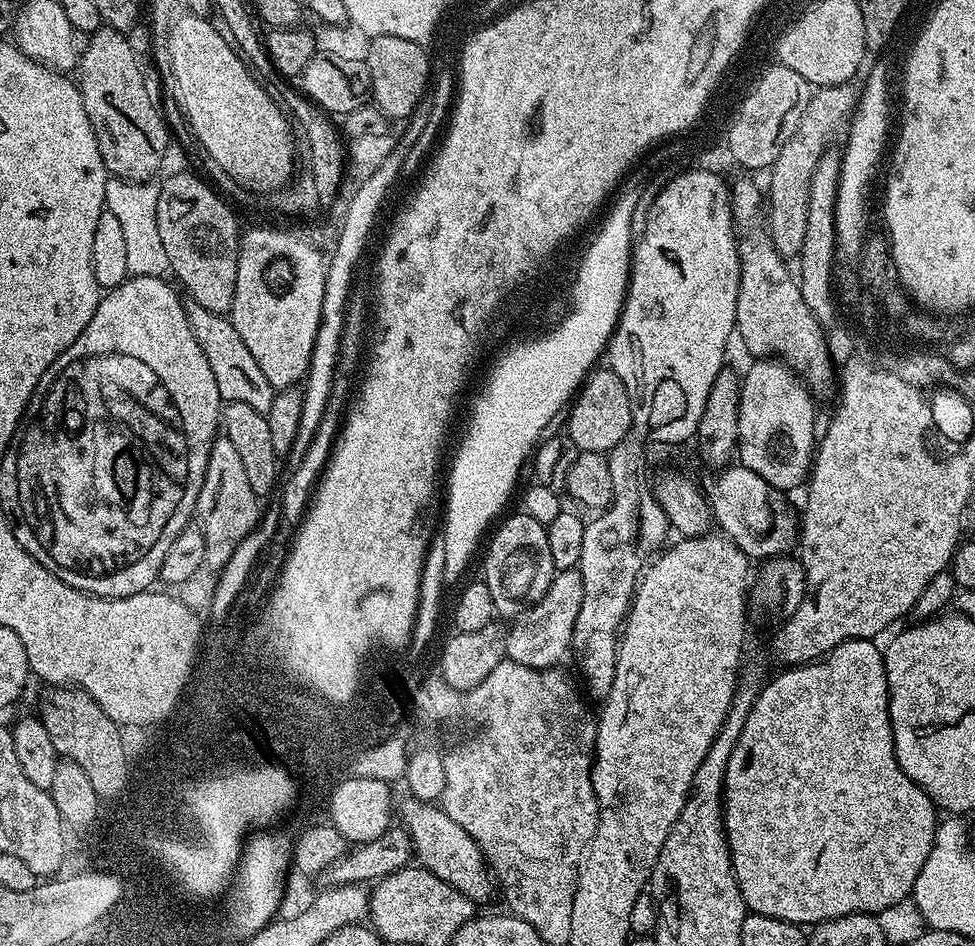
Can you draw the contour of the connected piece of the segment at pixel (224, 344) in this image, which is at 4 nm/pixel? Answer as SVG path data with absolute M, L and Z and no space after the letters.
M191 302L185 303L184 309L194 330L194 338L198 338L198 346L202 346L202 354L206 354L210 370L214 370L214 382L218 382L221 401L246 402L246 406L254 406L254 410L268 413L274 390L270 382L266 382L266 374L262 374L258 362L254 362L254 354L246 350L246 342L242 342L238 330L234 330L231 319Z

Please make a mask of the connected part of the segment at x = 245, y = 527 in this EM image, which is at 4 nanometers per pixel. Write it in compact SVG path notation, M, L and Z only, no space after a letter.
M217 435L210 446L210 454L206 462L206 474L196 499L195 515L202 534L206 538L205 565L217 570L224 568L242 542L257 528L262 520L262 500L250 490L250 482L246 479L246 470L242 466L242 458L234 442L226 435Z

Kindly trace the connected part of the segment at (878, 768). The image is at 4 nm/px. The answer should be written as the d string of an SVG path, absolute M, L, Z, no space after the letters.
M847 640L813 663L787 667L781 676L769 679L761 688L746 718L746 726L742 726L742 734L726 766L723 807L724 830L732 856L733 874L749 913L778 918L797 926L815 926L834 918L852 916L855 912L877 914L907 901L912 895L914 882L934 846L938 809L930 797L904 773L902 766L898 766L888 709L884 654L874 645L872 640Z

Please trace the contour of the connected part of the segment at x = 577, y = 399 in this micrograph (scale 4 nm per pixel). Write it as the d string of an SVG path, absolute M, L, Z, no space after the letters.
M611 367L599 368L588 373L567 409L566 435L581 452L607 454L614 446L618 446L618 442L628 439L632 432L632 411L622 378L618 378L618 374Z

